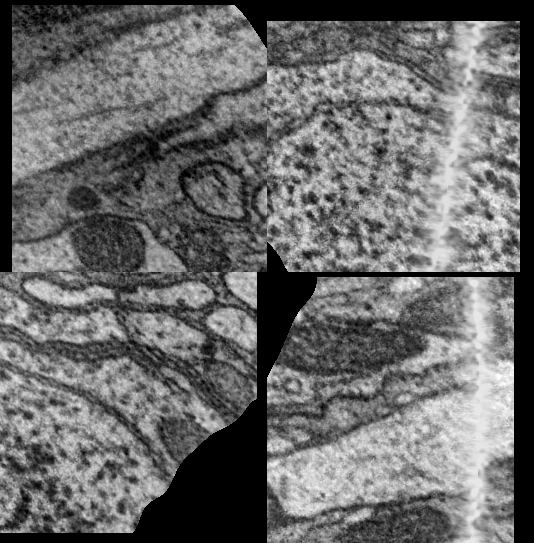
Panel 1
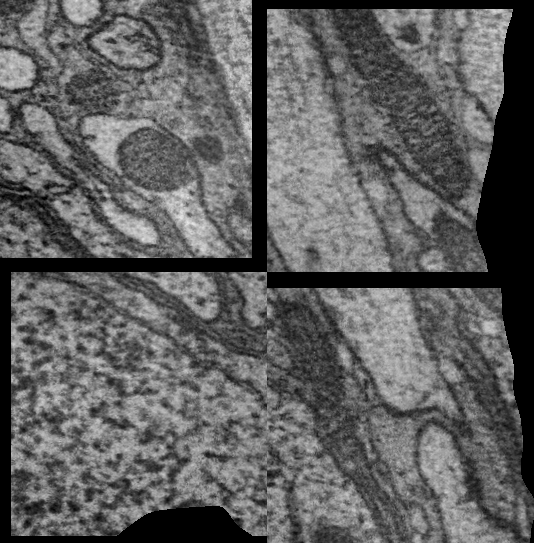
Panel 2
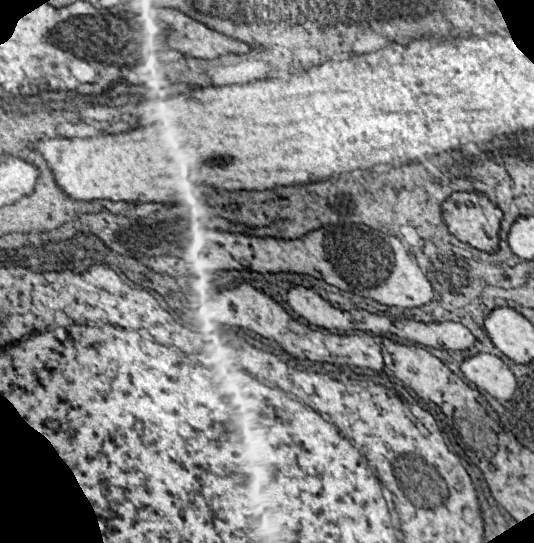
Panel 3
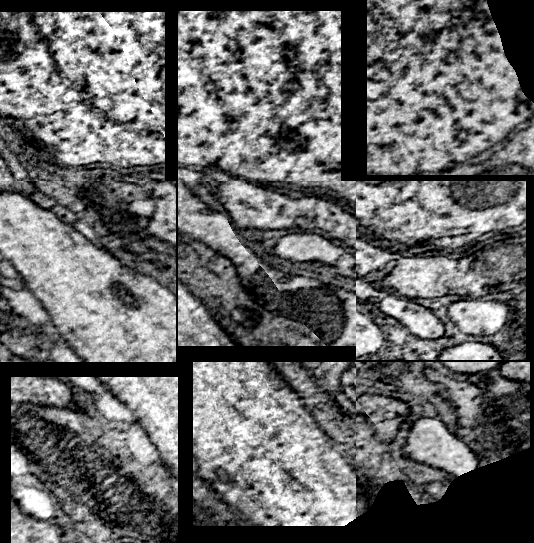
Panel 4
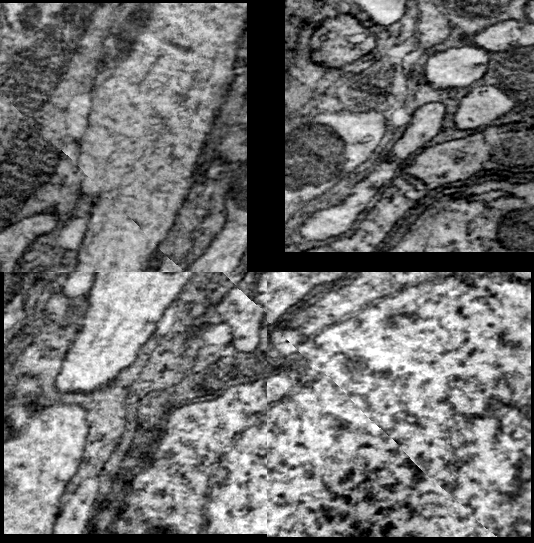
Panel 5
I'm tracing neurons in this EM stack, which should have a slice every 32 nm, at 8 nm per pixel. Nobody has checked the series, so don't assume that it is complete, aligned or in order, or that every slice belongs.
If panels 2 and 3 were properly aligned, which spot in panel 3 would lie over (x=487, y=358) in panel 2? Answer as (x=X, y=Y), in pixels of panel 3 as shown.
(x=58, y=90)

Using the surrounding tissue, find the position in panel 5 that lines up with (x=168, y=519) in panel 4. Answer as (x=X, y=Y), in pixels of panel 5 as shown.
(x=79, y=38)

